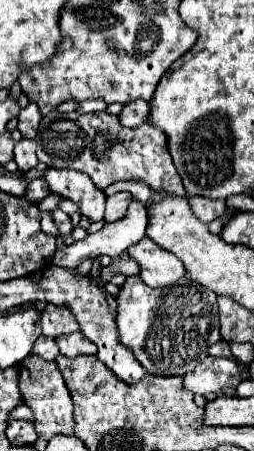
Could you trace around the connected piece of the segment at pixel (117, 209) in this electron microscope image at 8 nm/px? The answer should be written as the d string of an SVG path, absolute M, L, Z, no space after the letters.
M118 192L114 196L108 196L106 198L106 214L104 214L104 220L106 222L116 222L116 220L124 218L126 208L128 208L128 202L132 202L132 194L128 194L128 192Z

